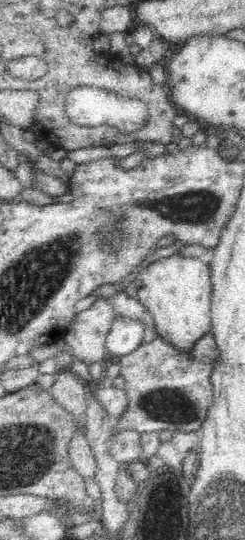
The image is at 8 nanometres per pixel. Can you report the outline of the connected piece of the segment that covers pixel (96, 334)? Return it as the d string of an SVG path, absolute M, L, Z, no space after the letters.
M97 298L93 305L74 316L74 319L67 325L64 340L66 340L69 348L72 350L74 357L82 364L87 366L94 361L107 361L108 354L105 349L105 343L111 328L112 321L117 315L112 311L112 299Z

